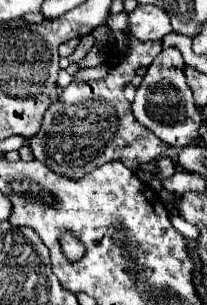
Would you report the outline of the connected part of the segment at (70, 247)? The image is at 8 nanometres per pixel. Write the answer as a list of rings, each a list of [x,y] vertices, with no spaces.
[[[64,236],[62,238],[62,250],[70,260],[78,260],[84,254],[84,246],[80,244],[80,240],[74,240],[74,236]]]

